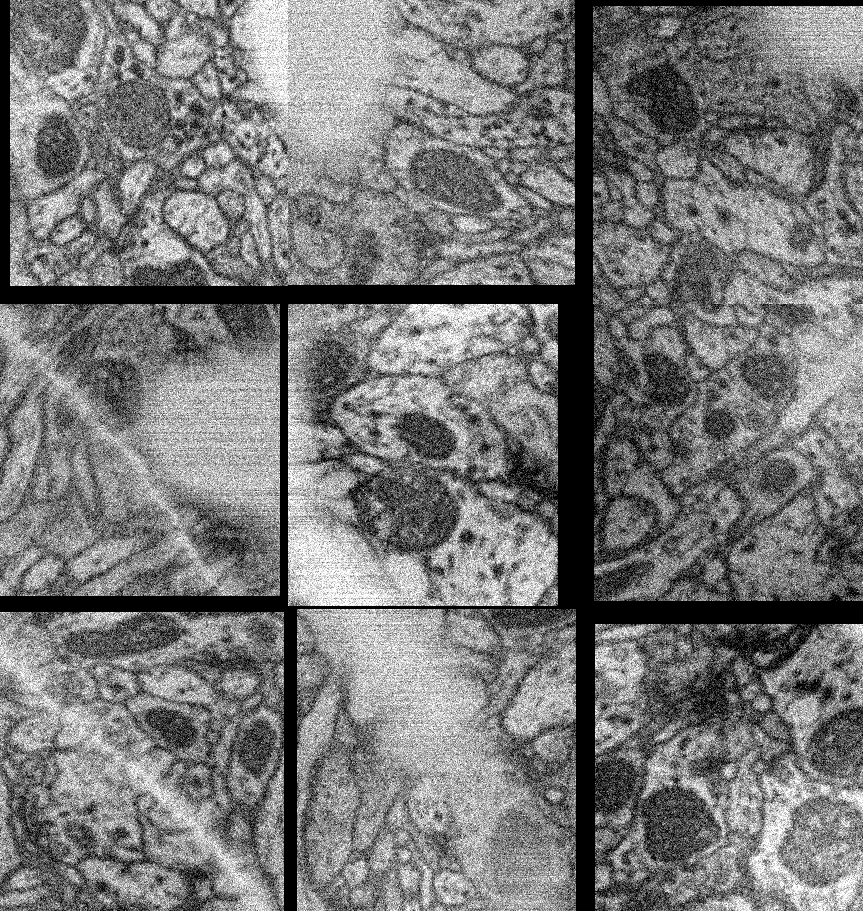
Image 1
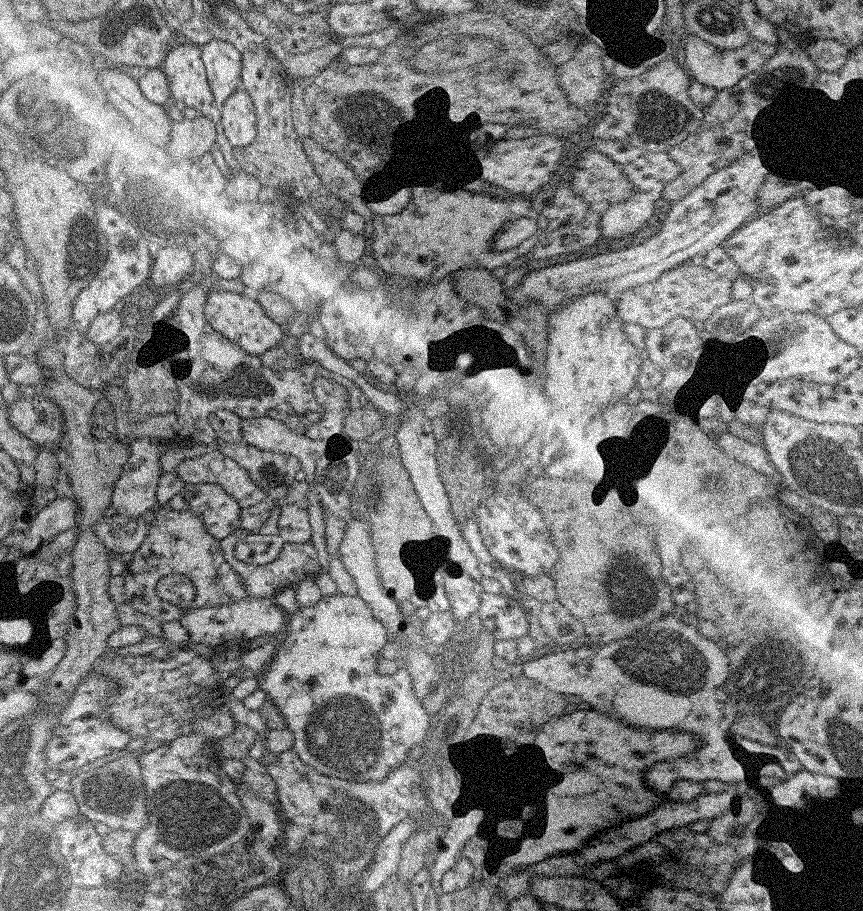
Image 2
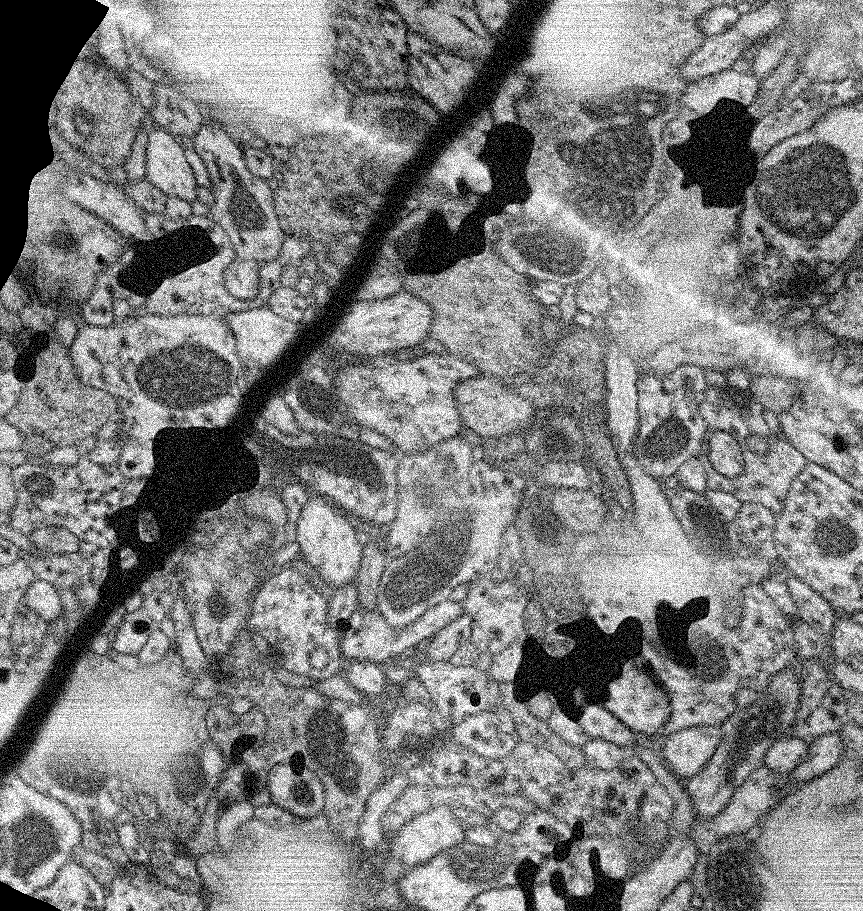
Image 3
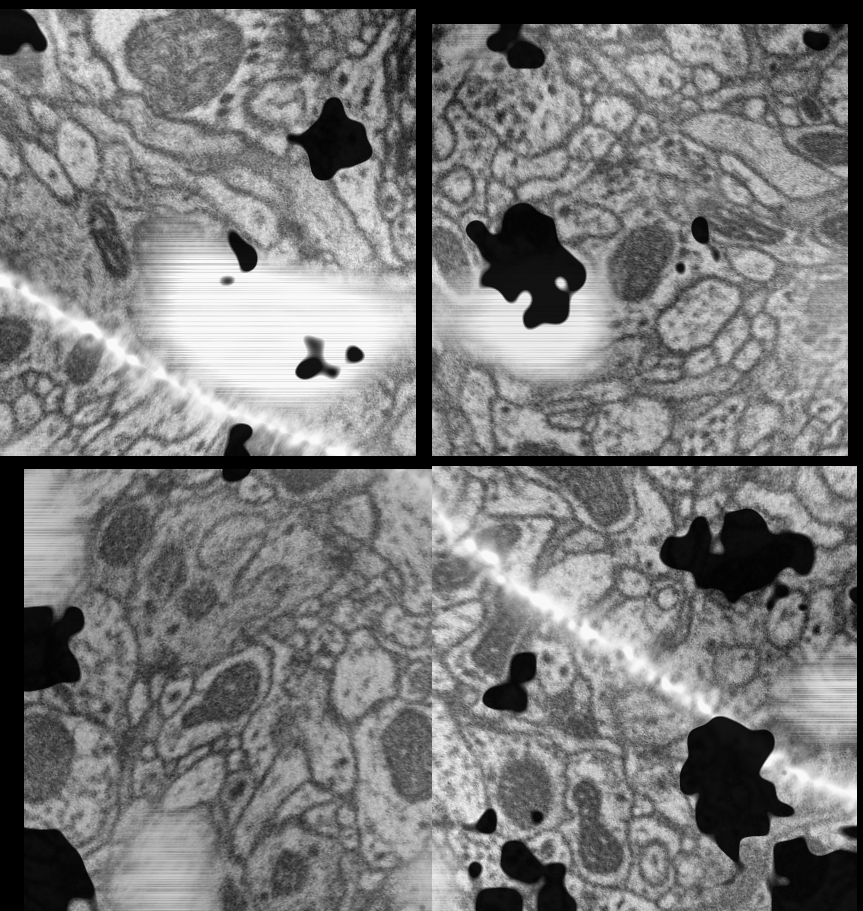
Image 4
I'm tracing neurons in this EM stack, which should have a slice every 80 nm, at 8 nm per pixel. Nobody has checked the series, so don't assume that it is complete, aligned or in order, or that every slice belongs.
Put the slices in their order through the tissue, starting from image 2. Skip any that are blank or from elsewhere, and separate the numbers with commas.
2, 1, 4, 3

